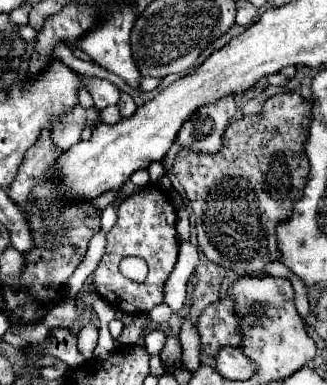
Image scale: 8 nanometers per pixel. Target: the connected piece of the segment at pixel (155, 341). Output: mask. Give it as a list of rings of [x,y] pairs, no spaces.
[[[156,329],[156,331],[150,331],[150,333],[146,335],[144,347],[146,347],[146,351],[148,351],[150,355],[160,355],[164,343],[166,343],[166,331]]]

